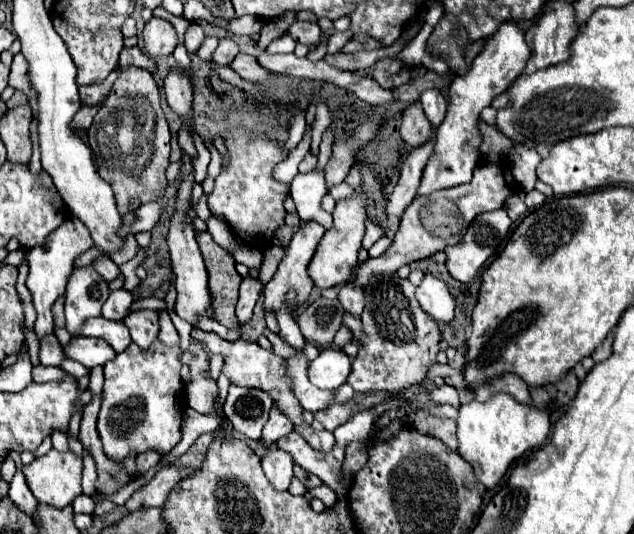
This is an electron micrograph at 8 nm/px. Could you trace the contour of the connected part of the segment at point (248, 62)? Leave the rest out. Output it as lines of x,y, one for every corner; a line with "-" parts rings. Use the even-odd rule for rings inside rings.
239,53
235,57
235,61
231,63
231,67
235,69
235,73
239,73
243,79
247,81
265,81
269,77
275,77
271,71
265,71
257,61
255,57
251,55
245,55
245,53

